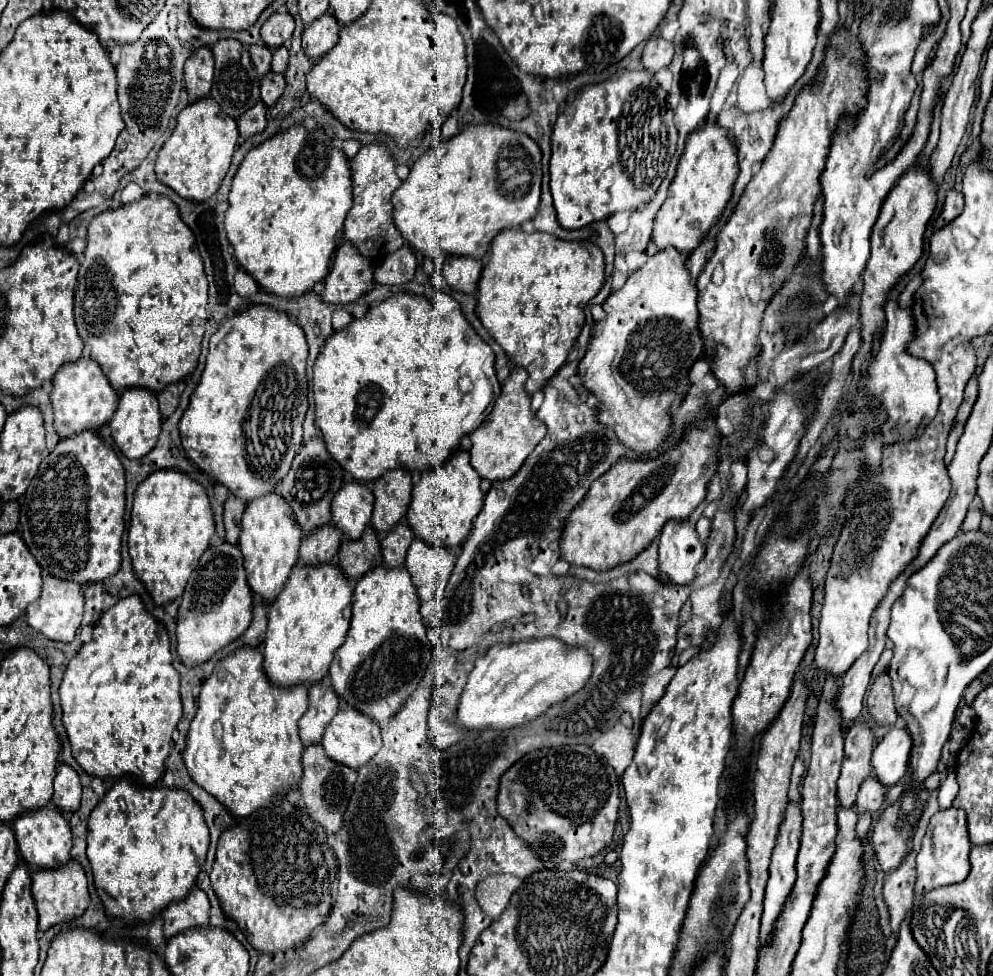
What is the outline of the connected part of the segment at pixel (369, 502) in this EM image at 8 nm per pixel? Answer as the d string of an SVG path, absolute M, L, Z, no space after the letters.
M346 483L332 501L332 523L348 537L358 539L372 517L374 493L368 483Z

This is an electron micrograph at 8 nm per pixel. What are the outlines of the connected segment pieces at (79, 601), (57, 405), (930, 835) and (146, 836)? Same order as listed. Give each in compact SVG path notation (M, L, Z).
M46 575L42 579L42 595L34 603L28 605L26 615L30 627L42 631L48 639L54 641L64 641L70 643L82 623L82 613L84 613L84 597L80 593L80 585L76 581L68 579L58 579L52 575Z
M80 357L74 363L62 365L52 379L52 407L54 407L54 427L60 437L70 437L84 429L98 429L108 423L118 407L118 393L110 387L110 381L90 357Z
M954 807L940 809L930 819L928 831L922 841L922 851L916 857L916 863L918 863L918 867L916 867L918 881L914 885L916 901L920 901L932 889L962 883L970 871L968 853L970 853L970 841L966 835L966 813L962 809L954 809Z
M122 777L118 779L112 789L104 795L104 799L96 805L96 809L90 813L88 819L88 861L92 865L92 873L94 873L94 883L96 883L96 891L106 907L108 915L114 917L122 917L126 923L134 923L134 921L150 921L156 913L160 913L168 903L172 901L180 901L188 895L190 887L196 883L196 877L202 869L202 863L206 859L206 851L208 851L208 825L204 821L202 815L202 805L198 805L198 801L186 791L186 789L166 789L166 787L144 787L140 785L136 779L132 777Z

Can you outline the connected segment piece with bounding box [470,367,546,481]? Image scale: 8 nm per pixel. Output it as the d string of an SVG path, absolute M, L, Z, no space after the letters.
M514 367L502 383L502 393L494 403L492 413L482 421L482 425L472 431L472 449L470 463L480 473L482 479L502 481L512 477L524 463L524 459L534 451L534 447L546 437L546 425L530 409L530 397L524 391L526 369Z

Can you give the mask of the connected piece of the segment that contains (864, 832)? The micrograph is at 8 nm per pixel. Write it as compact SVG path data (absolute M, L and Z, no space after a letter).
M862 815L862 817L858 819L858 823L856 823L856 839L858 839L858 841L864 841L864 839L868 837L870 823L872 823L870 815Z

